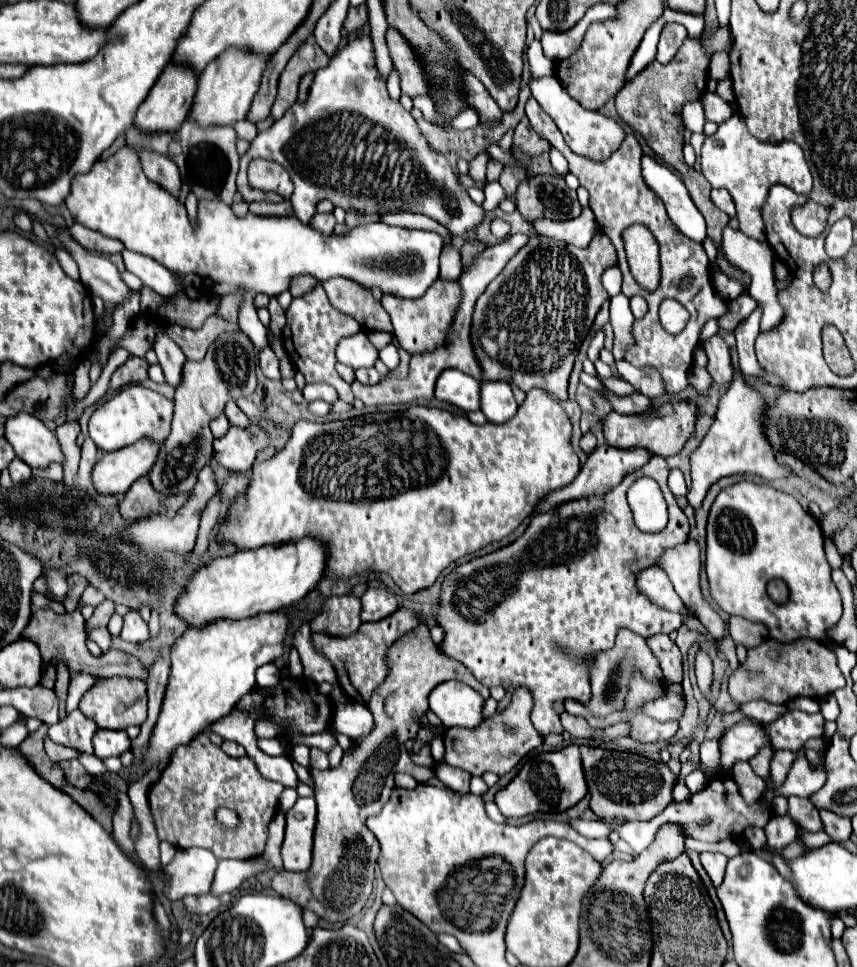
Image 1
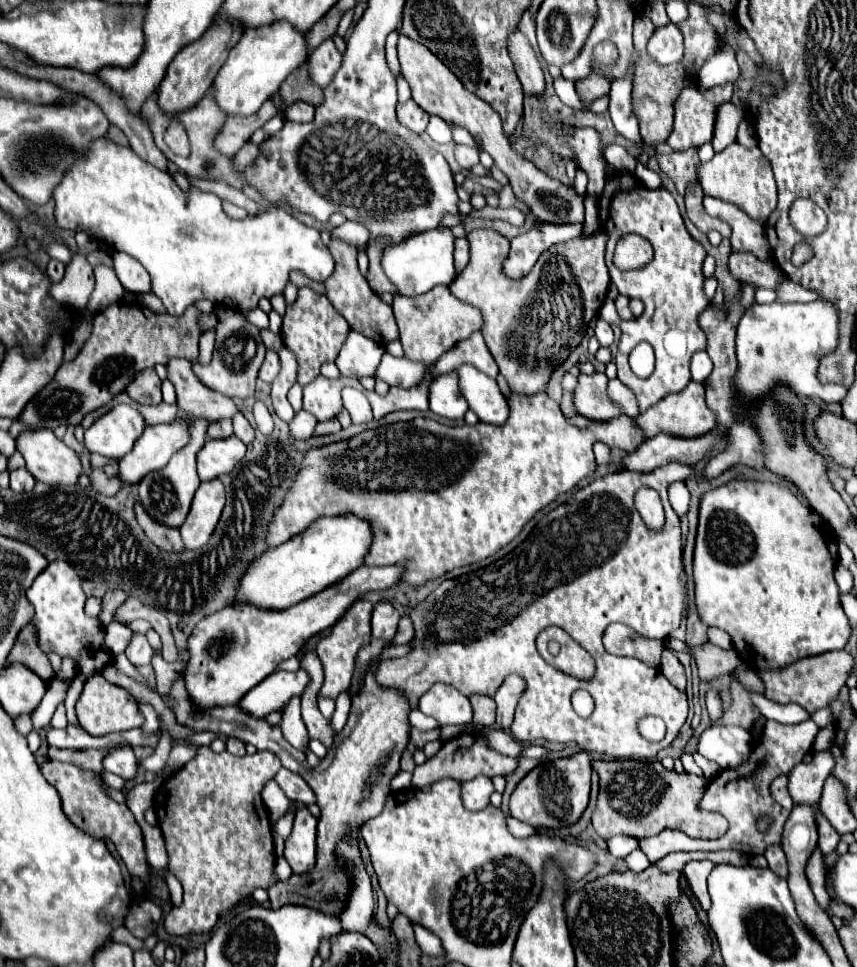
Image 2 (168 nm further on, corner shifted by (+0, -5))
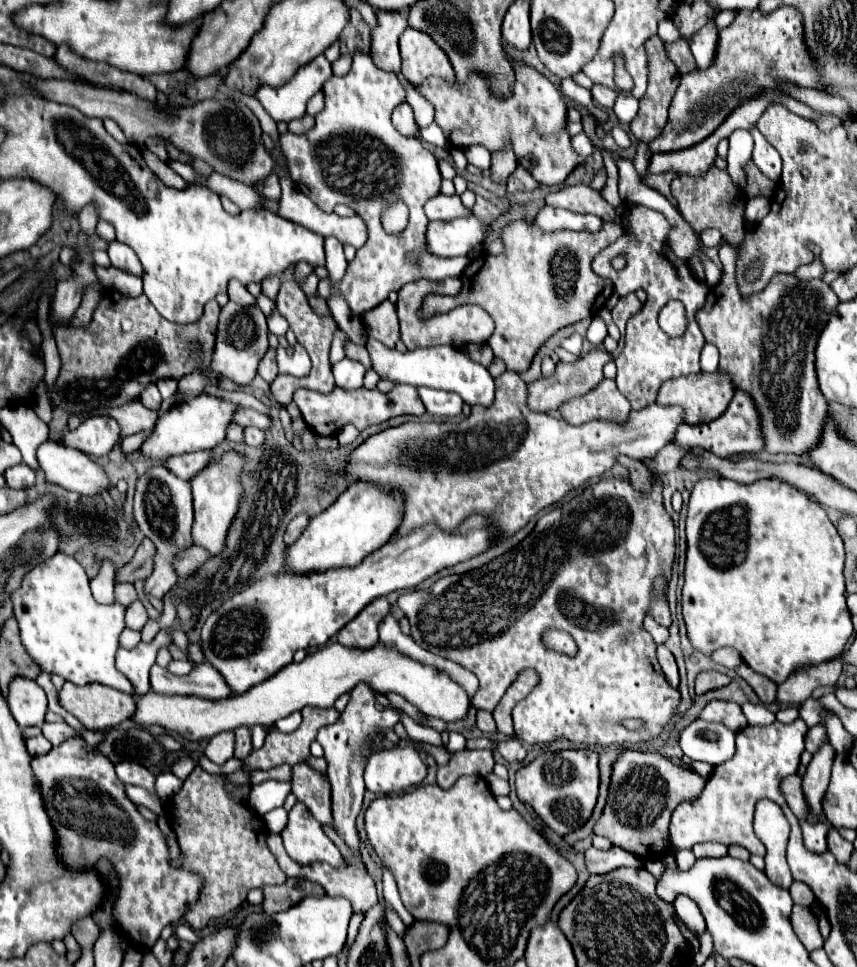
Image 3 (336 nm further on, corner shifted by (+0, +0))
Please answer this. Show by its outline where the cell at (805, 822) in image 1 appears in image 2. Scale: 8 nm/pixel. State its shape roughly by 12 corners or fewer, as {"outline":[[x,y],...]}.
{"outline":[[816,813],[818,847],[822,853],[836,849],[840,835],[826,817]]}

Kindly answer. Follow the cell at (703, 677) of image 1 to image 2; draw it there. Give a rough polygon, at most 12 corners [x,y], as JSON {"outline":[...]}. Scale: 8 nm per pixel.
{"outline":[[716,689],[706,691],[706,709],[712,723],[722,715]]}

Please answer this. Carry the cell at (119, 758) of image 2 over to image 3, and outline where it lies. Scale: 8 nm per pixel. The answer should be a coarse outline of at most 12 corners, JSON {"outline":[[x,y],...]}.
{"outline":[[128,760],[116,764],[124,784],[136,784],[154,792],[154,776]]}

